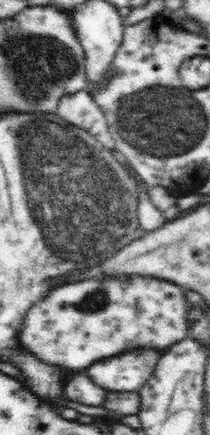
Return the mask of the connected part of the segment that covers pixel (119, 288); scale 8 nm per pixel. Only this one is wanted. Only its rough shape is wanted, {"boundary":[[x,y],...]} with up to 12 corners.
{"boundary":[[150,276],[59,286],[21,346],[63,370],[188,337],[193,304]]}

